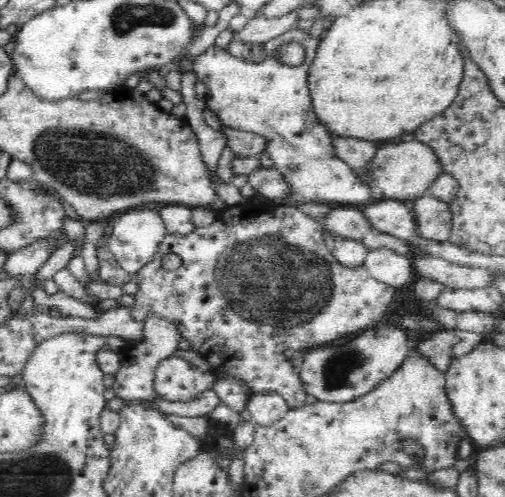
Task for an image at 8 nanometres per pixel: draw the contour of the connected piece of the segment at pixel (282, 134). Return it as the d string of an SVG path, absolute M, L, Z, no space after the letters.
M213 44L193 60L191 69L196 72L197 80L208 87L206 105L210 111L216 113L223 126L253 133L263 139L263 152L272 159L274 167L284 176L294 192L292 197L284 197L279 201L288 201L294 205L323 202L337 206L343 203L359 208L372 201L370 186L336 155L331 135L319 125L317 117L311 111L311 95L306 87L306 65L286 67L278 64L264 65L264 61L248 62Z

